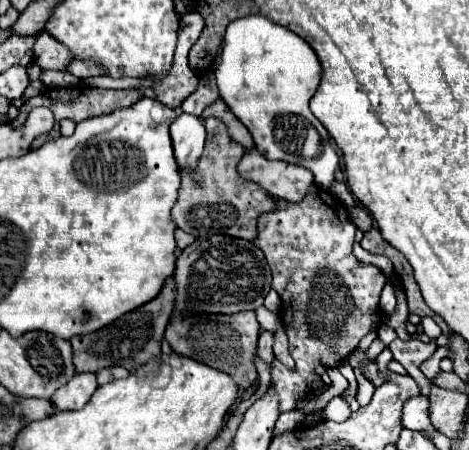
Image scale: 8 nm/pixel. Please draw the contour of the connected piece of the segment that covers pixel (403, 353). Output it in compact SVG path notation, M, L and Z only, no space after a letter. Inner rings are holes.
M412 337L408 341L402 341L402 339L396 339L390 343L390 351L394 355L394 359L410 373L411 377L414 377L414 381L419 385L420 394L428 397L430 393L431 381L422 375L420 371L420 365L430 359L436 351L436 341L432 339L430 343L422 343L418 337Z

